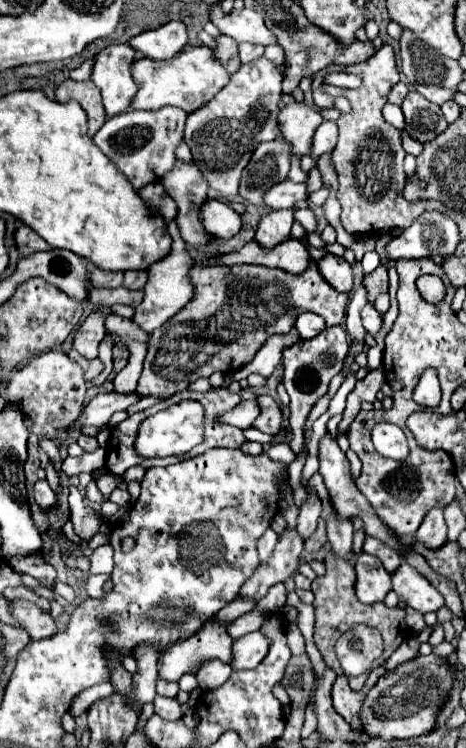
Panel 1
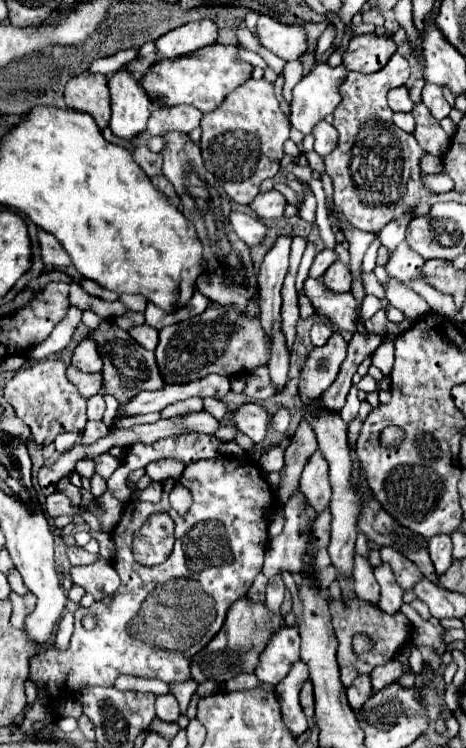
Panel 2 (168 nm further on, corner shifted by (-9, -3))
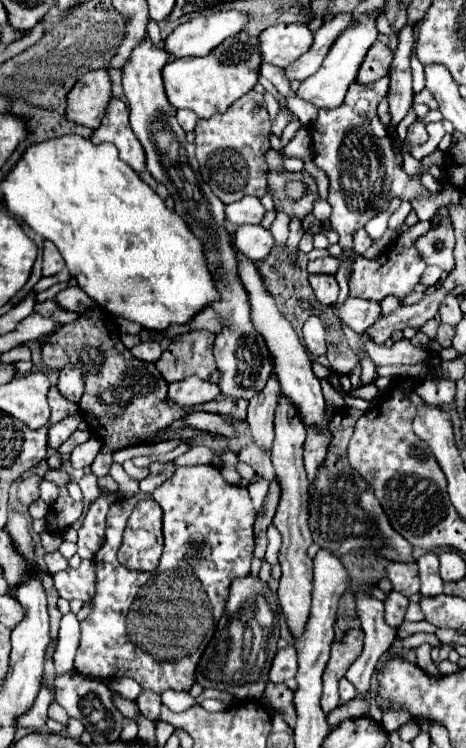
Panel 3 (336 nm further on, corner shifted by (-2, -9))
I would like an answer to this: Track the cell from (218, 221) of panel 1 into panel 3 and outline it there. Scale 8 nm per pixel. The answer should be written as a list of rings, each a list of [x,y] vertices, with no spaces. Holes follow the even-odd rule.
[[[247,224],[235,230],[233,242],[235,242],[235,248],[253,262],[263,260],[275,244],[269,230],[265,230],[263,226],[247,226]]]

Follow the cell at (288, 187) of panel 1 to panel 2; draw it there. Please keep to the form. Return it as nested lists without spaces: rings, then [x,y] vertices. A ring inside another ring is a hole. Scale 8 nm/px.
[[[272,190],[272,192],[260,192],[248,206],[254,210],[254,214],[258,218],[278,220],[284,214],[286,202],[284,202],[284,196],[278,190]]]

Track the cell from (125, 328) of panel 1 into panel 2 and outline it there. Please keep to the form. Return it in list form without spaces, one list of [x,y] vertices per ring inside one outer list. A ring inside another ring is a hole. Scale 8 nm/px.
[[[142,324],[142,326],[134,326],[130,328],[130,336],[140,344],[144,346],[146,350],[156,350],[156,328],[150,328],[148,324]]]

